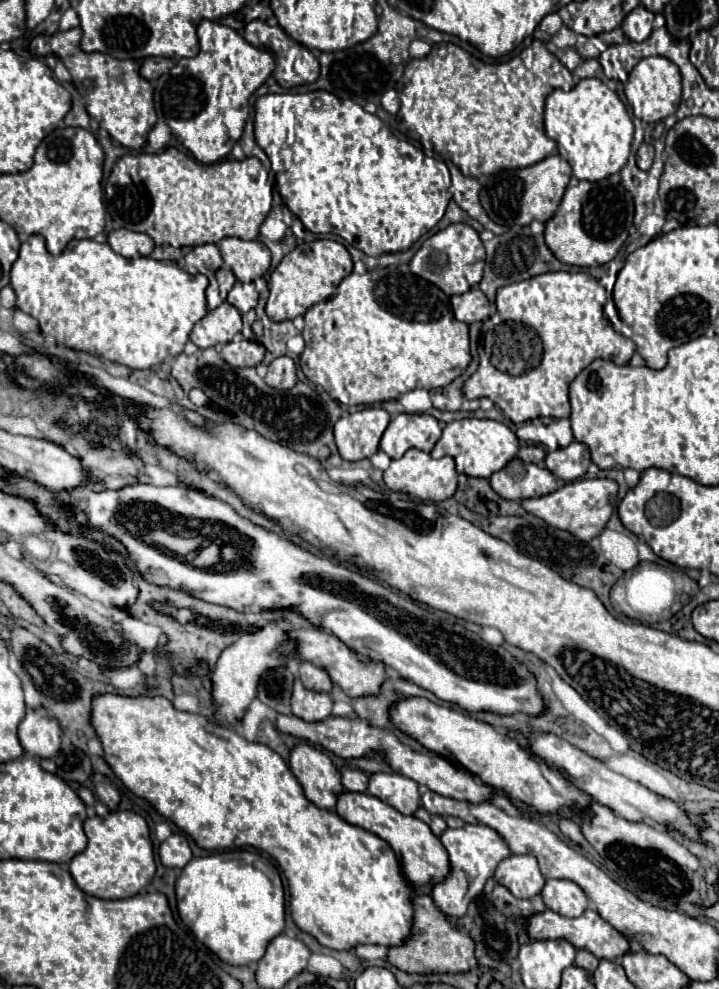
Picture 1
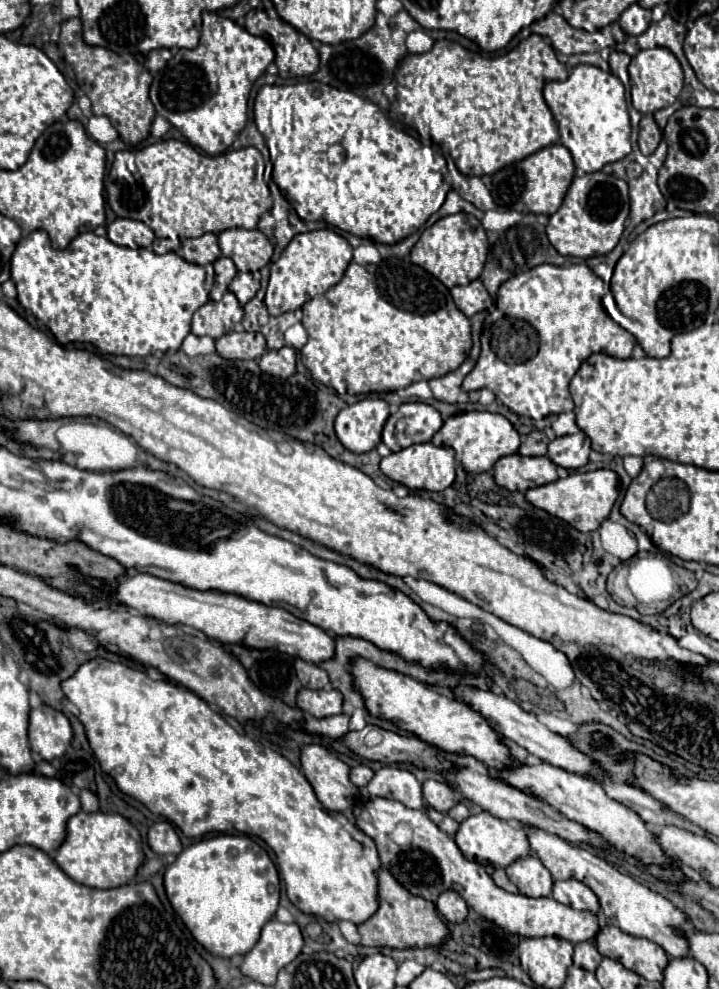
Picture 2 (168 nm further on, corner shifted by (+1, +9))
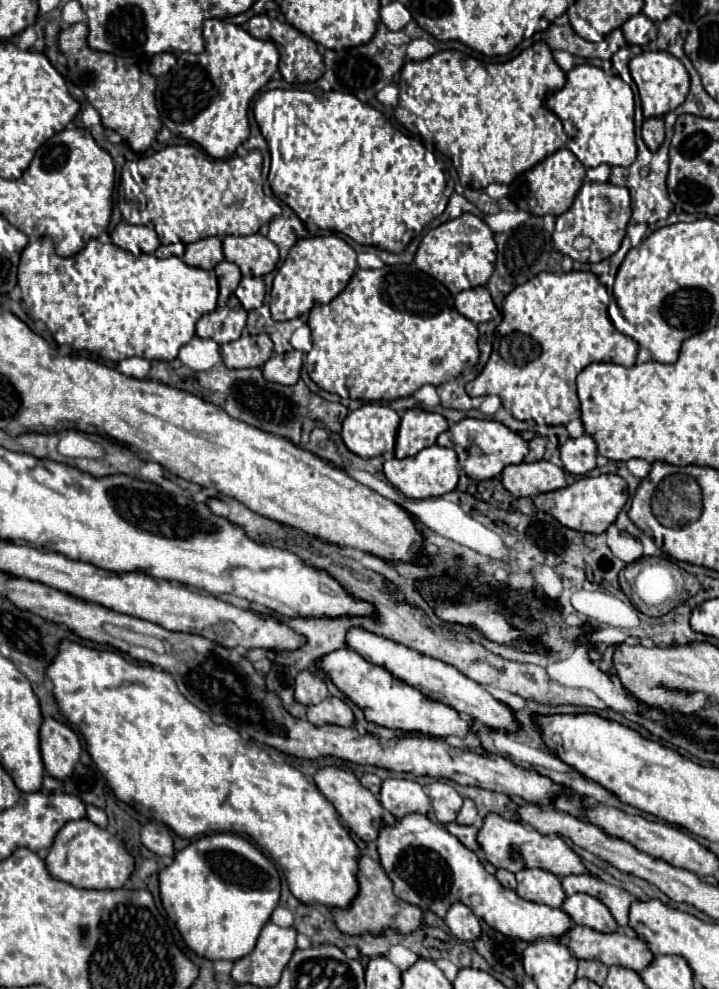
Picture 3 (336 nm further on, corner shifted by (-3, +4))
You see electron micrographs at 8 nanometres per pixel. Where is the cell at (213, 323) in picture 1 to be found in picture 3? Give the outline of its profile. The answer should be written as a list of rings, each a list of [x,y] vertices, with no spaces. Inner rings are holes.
[[[232,295],[224,307],[218,307],[202,315],[196,323],[196,335],[202,339],[214,339],[216,343],[236,341],[246,327],[246,309]]]

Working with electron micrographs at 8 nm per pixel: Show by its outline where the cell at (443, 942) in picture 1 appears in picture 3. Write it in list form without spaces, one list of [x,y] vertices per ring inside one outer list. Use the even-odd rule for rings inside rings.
[[[362,855],[362,859],[360,859],[358,881],[360,881],[360,891],[358,891],[358,897],[354,899],[354,903],[350,905],[350,909],[346,909],[346,911],[332,909],[332,913],[336,917],[336,925],[342,933],[346,933],[346,935],[364,935],[364,933],[382,935],[382,931],[392,929],[402,935],[410,935],[424,925],[422,909],[398,899],[392,893],[390,877],[384,873],[382,865],[368,855]]]

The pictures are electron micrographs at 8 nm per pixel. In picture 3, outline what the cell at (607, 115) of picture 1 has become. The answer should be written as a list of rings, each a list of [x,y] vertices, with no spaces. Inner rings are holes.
[[[578,65],[566,75],[566,85],[548,97],[546,105],[560,117],[568,135],[566,147],[586,169],[602,163],[628,167],[636,159],[634,95],[618,75],[610,75],[594,65]]]

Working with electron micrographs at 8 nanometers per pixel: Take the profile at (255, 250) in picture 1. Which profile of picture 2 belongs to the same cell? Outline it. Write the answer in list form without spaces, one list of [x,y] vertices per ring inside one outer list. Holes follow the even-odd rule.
[[[224,230],[218,234],[218,244],[224,256],[228,256],[238,272],[258,272],[272,258],[274,246],[260,230]]]

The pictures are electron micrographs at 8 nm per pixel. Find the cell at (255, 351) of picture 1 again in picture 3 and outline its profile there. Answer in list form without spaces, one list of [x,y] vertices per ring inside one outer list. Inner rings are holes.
[[[244,335],[234,343],[220,347],[224,365],[230,369],[262,367],[272,357],[272,339],[268,335]]]

